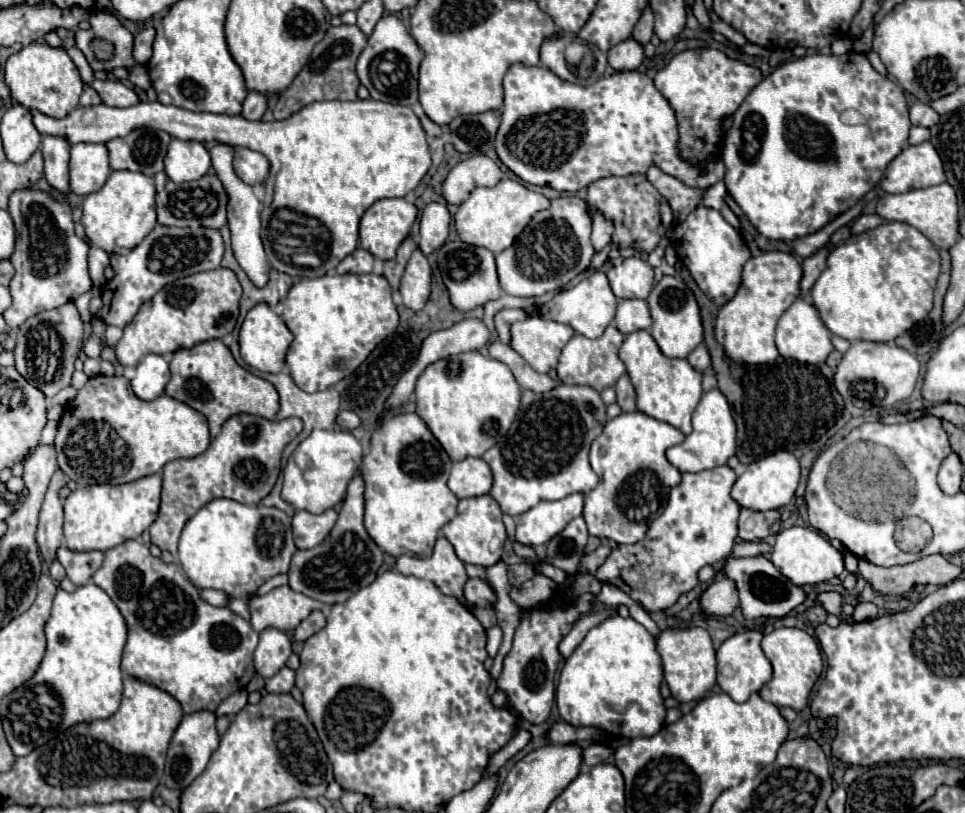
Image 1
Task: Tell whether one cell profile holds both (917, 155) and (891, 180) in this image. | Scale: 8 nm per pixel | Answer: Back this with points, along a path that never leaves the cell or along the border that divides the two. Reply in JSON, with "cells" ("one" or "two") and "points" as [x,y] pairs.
{"cells":"one","points":[[906,168]]}

